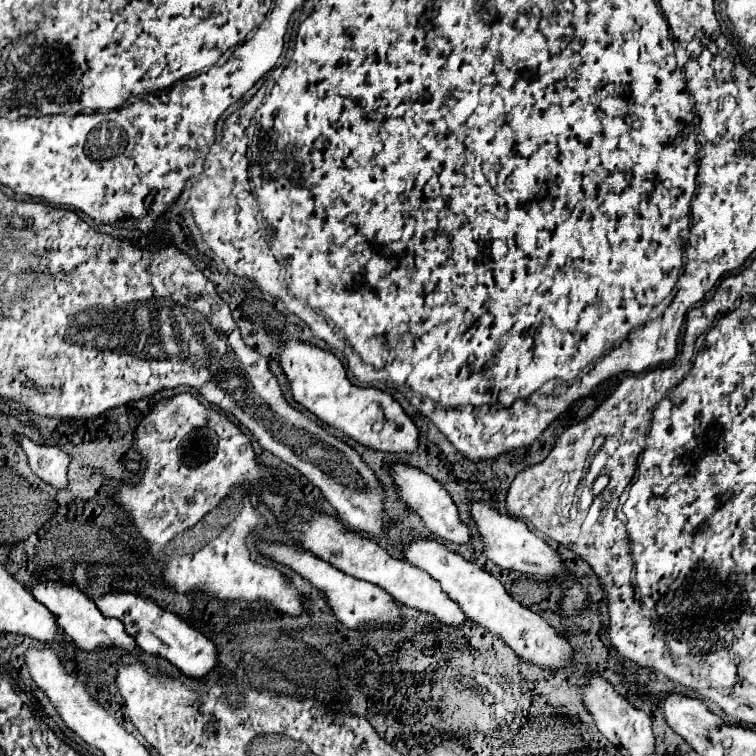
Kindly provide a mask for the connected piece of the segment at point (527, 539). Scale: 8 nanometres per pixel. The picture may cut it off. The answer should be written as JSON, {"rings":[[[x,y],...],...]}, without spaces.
{"rings":[[[481,500],[469,502],[469,516],[477,524],[477,530],[483,538],[483,554],[493,564],[507,568],[507,570],[543,574],[543,576],[557,576],[557,574],[565,572],[565,566],[563,566],[559,554],[555,550],[551,550],[539,536],[535,536],[523,520],[501,514],[497,508],[493,508]]]}

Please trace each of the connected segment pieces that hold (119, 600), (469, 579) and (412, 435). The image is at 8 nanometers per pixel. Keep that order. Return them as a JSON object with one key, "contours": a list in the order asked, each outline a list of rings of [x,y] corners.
{"contours":[[[[111,590],[103,596],[99,596],[95,600],[95,604],[103,612],[103,616],[121,620],[125,626],[125,632],[129,636],[133,636],[133,640],[137,642],[137,646],[143,652],[167,658],[183,674],[193,676],[193,678],[203,678],[203,676],[207,676],[207,672],[211,672],[215,668],[217,650],[213,648],[213,644],[201,632],[197,632],[193,626],[189,626],[185,620],[181,620],[179,616],[175,616],[169,610],[159,608],[151,598],[143,598],[143,596],[137,596],[131,592],[123,592],[123,590]]],[[[417,536],[417,538],[409,540],[403,548],[403,556],[411,566],[421,568],[433,580],[437,580],[441,584],[443,592],[447,592],[447,596],[451,596],[451,600],[455,600],[459,604],[459,608],[463,608],[463,614],[469,620],[477,622],[479,626],[487,628],[495,636],[503,638],[519,654],[519,658],[529,660],[537,666],[555,668],[555,670],[559,670],[559,668],[563,668],[563,664],[571,662],[573,648],[569,646],[569,642],[563,636],[559,636],[539,614],[535,614],[529,608],[515,602],[507,594],[503,584],[495,576],[491,576],[487,570],[477,566],[475,562],[461,558],[459,554],[445,548],[441,542],[437,542],[433,538],[425,538],[425,536]]],[[[283,338],[279,340],[279,364],[289,382],[295,402],[303,404],[321,422],[341,430],[343,434],[355,438],[363,446],[381,452],[397,454],[417,450],[419,430],[403,412],[403,408],[389,394],[377,388],[361,390],[359,386],[355,386],[347,378],[345,366],[335,354],[323,348],[315,348],[299,338]]]]}

